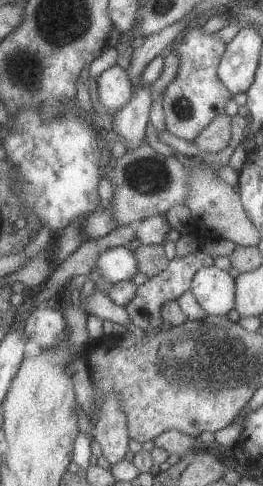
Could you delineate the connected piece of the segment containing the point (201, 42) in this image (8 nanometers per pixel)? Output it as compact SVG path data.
M193 25L187 29L181 41L177 41L173 47L173 52L178 55L179 63L174 78L169 82L164 89L162 95L162 110L164 111L164 123L166 130L176 138L193 141L197 134L220 113L223 114L223 107L225 102L230 99L232 93L219 81L216 71L220 57L224 50L223 41L216 35L216 33L208 34L203 31L201 25Z

